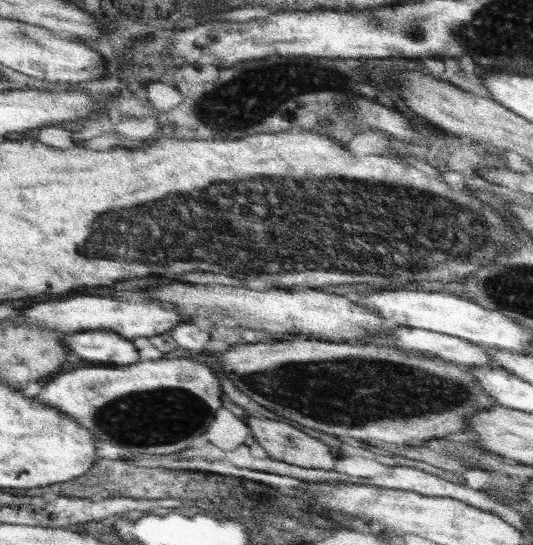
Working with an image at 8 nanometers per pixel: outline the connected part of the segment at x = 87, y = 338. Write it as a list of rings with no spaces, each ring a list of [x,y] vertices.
[[[84,330],[66,334],[64,344],[70,349],[71,357],[84,357],[86,361],[100,361],[112,365],[130,365],[140,362],[138,348],[134,342],[116,332],[106,330]]]

